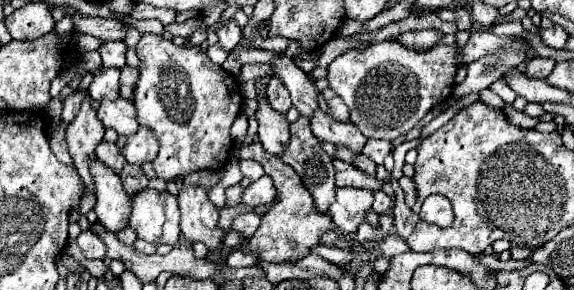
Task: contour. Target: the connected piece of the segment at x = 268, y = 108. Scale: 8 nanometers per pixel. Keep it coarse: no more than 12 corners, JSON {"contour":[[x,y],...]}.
{"contour":[[262,87],[258,93],[258,137],[266,151],[280,155],[288,143],[286,115],[272,109]]}

